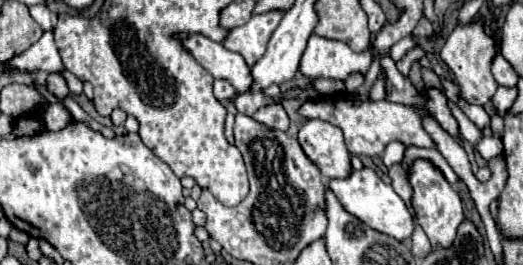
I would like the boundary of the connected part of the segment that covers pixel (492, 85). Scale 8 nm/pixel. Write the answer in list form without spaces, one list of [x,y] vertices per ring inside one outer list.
[[[482,17],[466,23],[466,25],[458,25],[450,33],[450,37],[446,39],[446,43],[440,51],[440,57],[450,67],[450,71],[456,75],[458,87],[460,87],[462,97],[466,101],[486,105],[492,99],[494,91],[498,89],[498,83],[492,77],[490,65],[494,61],[494,55],[498,55],[498,51],[500,51],[500,43],[484,31],[484,19]]]

